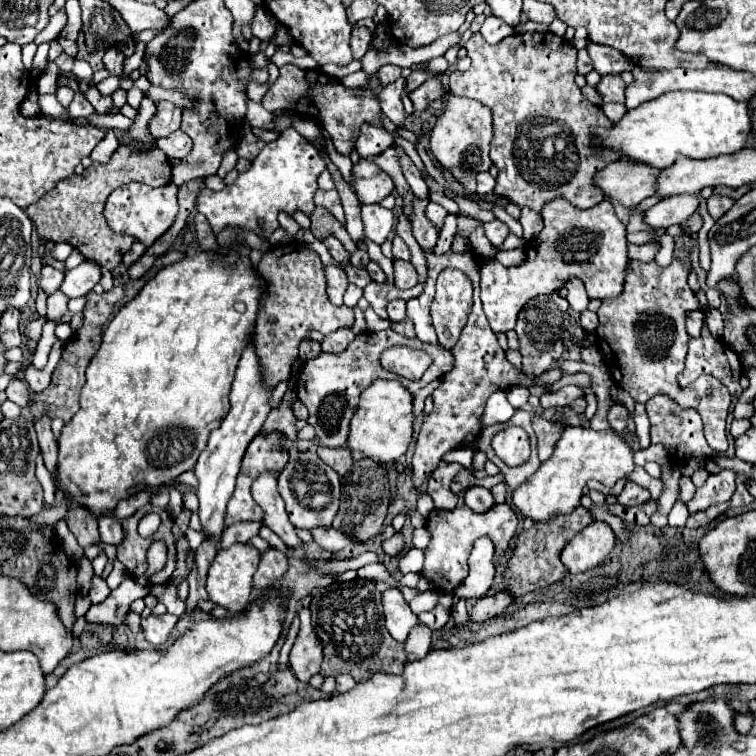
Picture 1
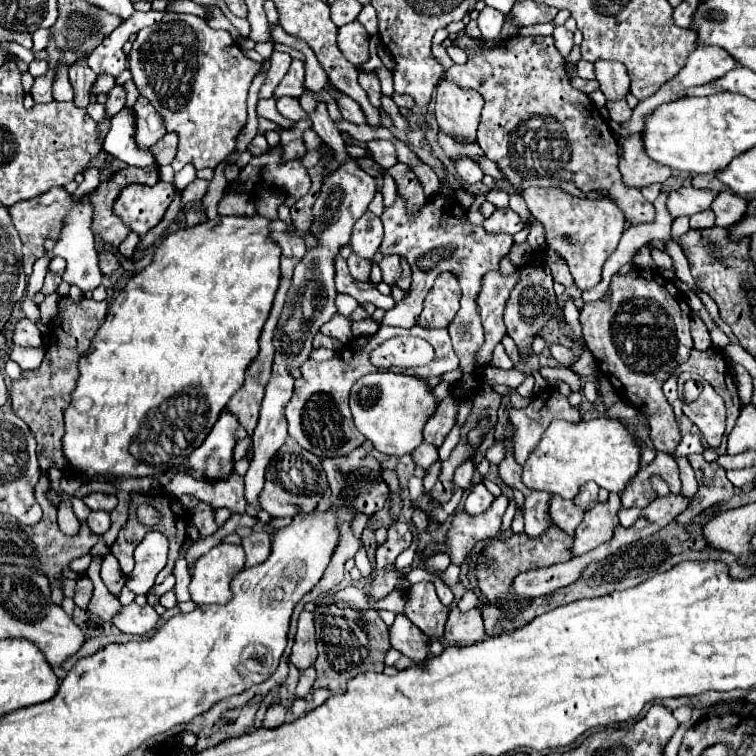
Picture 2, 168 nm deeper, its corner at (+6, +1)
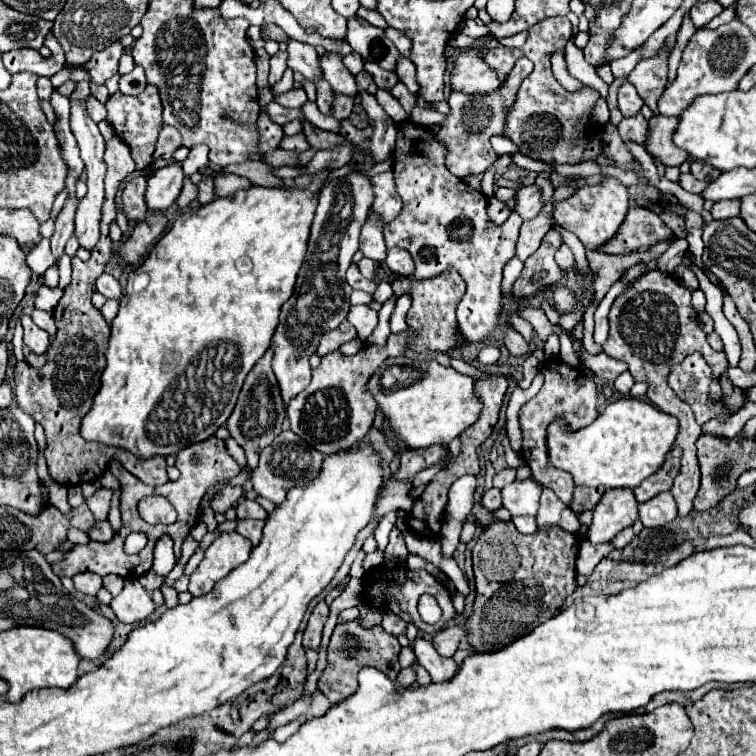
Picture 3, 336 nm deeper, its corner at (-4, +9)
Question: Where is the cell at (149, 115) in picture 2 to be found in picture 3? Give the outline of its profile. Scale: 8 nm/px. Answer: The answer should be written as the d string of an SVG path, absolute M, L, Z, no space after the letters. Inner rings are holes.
M148 85L144 89L142 95L122 95L120 91L116 95L112 95L106 101L106 109L108 109L108 121L112 123L116 135L130 147L132 157L136 161L138 169L146 169L152 161L152 153L154 153L154 145L158 139L158 133L162 129L162 103L158 97L158 89L154 85Z

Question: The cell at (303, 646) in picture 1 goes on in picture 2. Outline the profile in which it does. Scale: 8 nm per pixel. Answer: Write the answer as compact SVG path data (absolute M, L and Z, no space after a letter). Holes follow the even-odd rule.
M302 611L298 619L298 631L292 645L290 661L304 671L306 667L314 665L316 661L316 631L314 631L314 615L310 611Z

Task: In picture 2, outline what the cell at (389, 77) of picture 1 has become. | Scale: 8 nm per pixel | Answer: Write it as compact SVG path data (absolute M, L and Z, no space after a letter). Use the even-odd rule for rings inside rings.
M360 73L358 77L358 83L362 85L362 89L368 93L368 99L380 107L380 83L378 83L378 77L374 73Z

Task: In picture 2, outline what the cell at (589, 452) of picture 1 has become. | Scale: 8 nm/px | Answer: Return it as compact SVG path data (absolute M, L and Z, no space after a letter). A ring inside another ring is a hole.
M598 417L580 423L558 419L548 425L540 443L526 459L522 481L530 489L556 493L564 499L574 499L578 489L588 481L594 481L602 489L620 495L640 469L640 453L642 449L638 447L636 437L618 419Z

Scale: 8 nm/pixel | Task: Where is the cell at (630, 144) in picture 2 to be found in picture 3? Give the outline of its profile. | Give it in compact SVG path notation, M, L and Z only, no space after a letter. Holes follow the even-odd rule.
M656 115L648 121L648 139L644 143L644 149L656 163L662 163L666 167L678 167L688 159L688 153L678 149L672 143L672 133L676 129L678 117L664 117Z

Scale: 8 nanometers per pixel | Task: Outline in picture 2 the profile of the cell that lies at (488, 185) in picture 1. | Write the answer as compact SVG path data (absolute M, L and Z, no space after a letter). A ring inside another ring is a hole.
M458 157L458 159L454 159L454 167L456 167L456 173L458 173L468 185L480 183L480 179L484 177L484 173L482 173L482 169L478 167L478 163L472 161L472 159L468 159L468 157Z

